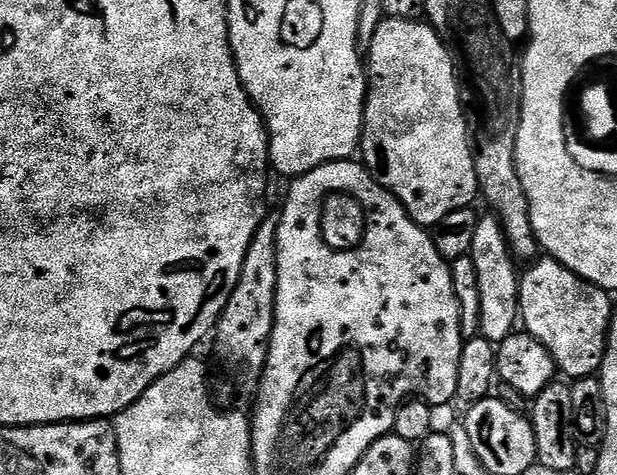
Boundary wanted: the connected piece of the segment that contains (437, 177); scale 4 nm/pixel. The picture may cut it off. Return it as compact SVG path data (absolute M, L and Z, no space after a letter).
M384 18L378 24L374 32L374 40L366 52L366 73L368 75L368 101L364 103L364 133L358 147L359 153L364 153L362 157L363 165L371 172L372 179L381 186L389 190L394 197L404 205L406 212L411 218L425 228L439 227L440 223L446 220L452 212L469 209L473 205L472 201L478 198L480 185L476 179L476 169L474 168L473 139L470 137L468 128L468 115L464 112L464 106L460 103L460 83L458 81L458 67L452 57L452 51L448 49L446 43L440 39L440 34L427 21L398 20L397 18Z

